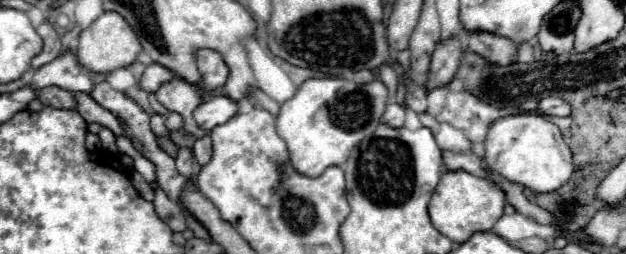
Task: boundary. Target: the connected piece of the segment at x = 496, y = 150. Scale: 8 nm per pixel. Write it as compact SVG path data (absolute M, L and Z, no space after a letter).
M514 113L496 119L486 133L484 161L488 169L506 177L508 181L540 193L556 191L570 179L574 171L572 153L564 143L558 125L548 121L544 115L534 113Z

